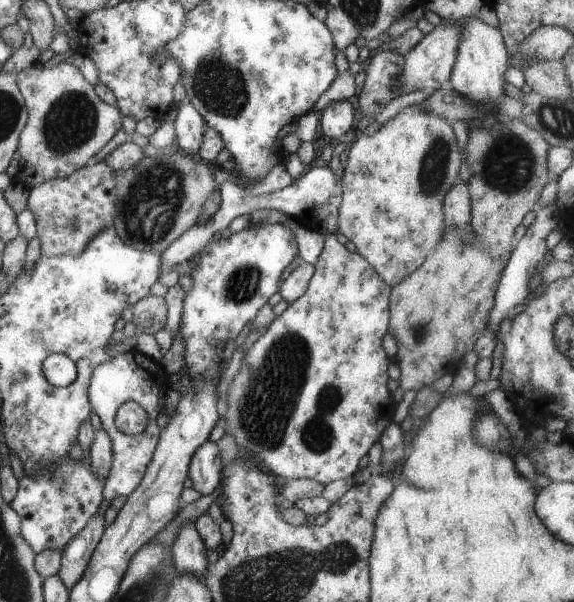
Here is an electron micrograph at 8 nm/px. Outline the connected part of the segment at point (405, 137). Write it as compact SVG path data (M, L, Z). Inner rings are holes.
M413 103L382 123L375 133L358 133L348 141L347 161L340 176L337 232L355 245L356 253L365 259L365 263L369 263L369 267L373 267L377 277L389 287L395 287L409 277L443 237L443 197L457 181L457 171L461 167L461 153L451 126L452 122L427 115L419 104Z

